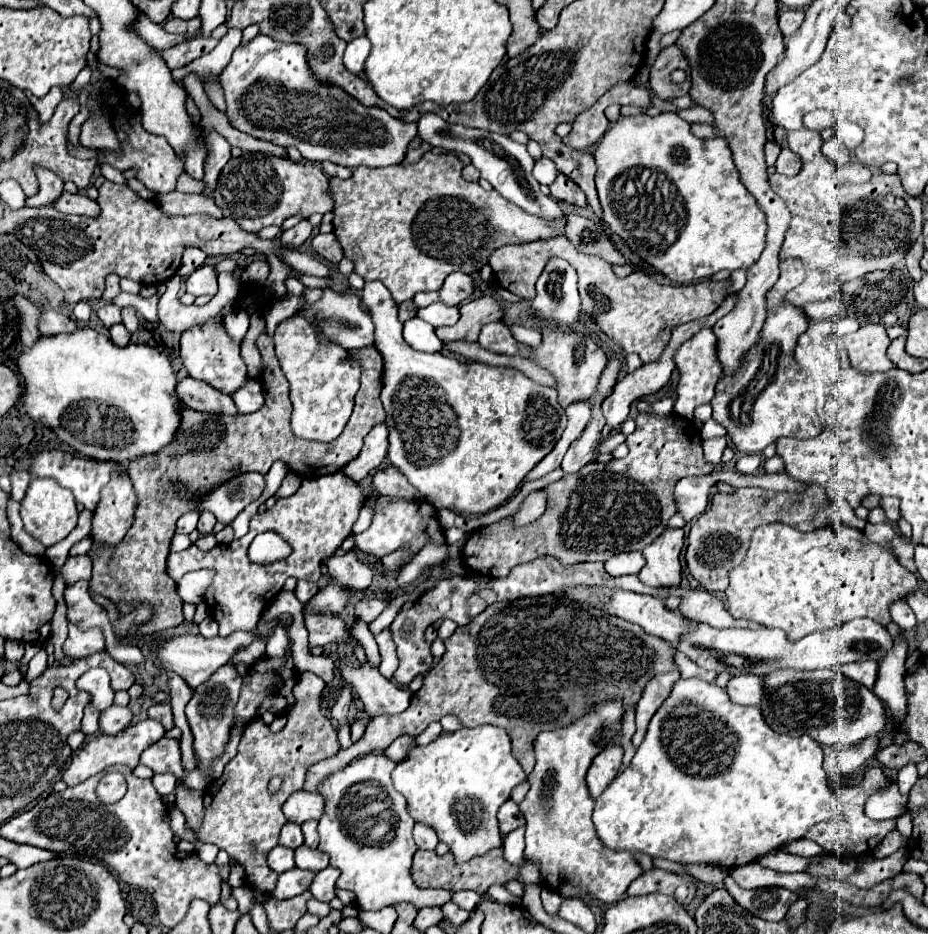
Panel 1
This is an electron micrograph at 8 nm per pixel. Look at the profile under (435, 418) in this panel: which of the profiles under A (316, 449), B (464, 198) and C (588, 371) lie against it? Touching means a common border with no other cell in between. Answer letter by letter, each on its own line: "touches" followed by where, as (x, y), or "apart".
A: touches (381, 382)
B: touches (386, 287)
C: touches (558, 400)

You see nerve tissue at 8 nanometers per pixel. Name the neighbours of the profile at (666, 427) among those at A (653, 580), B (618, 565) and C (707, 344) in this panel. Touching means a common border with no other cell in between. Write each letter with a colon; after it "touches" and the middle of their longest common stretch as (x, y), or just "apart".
A: touches (655, 539)
B: touches (620, 552)
C: touches (683, 417)

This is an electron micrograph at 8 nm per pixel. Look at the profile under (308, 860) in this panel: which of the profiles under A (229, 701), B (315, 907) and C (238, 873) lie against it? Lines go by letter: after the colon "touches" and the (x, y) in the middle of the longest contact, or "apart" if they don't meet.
A: apart
B: apart
C: apart

